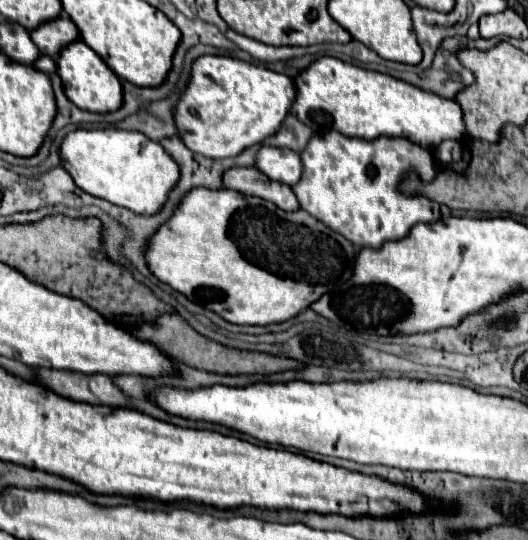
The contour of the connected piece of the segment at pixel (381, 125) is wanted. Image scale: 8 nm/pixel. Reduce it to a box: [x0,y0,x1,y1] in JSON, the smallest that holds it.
[291,58,465,148]

